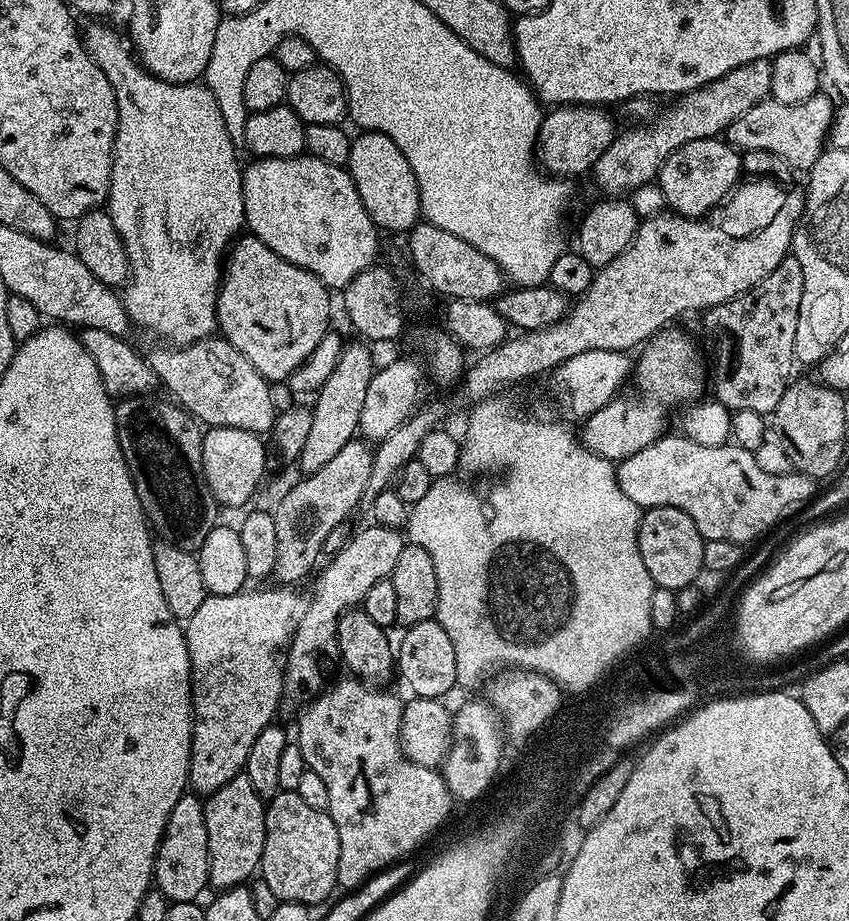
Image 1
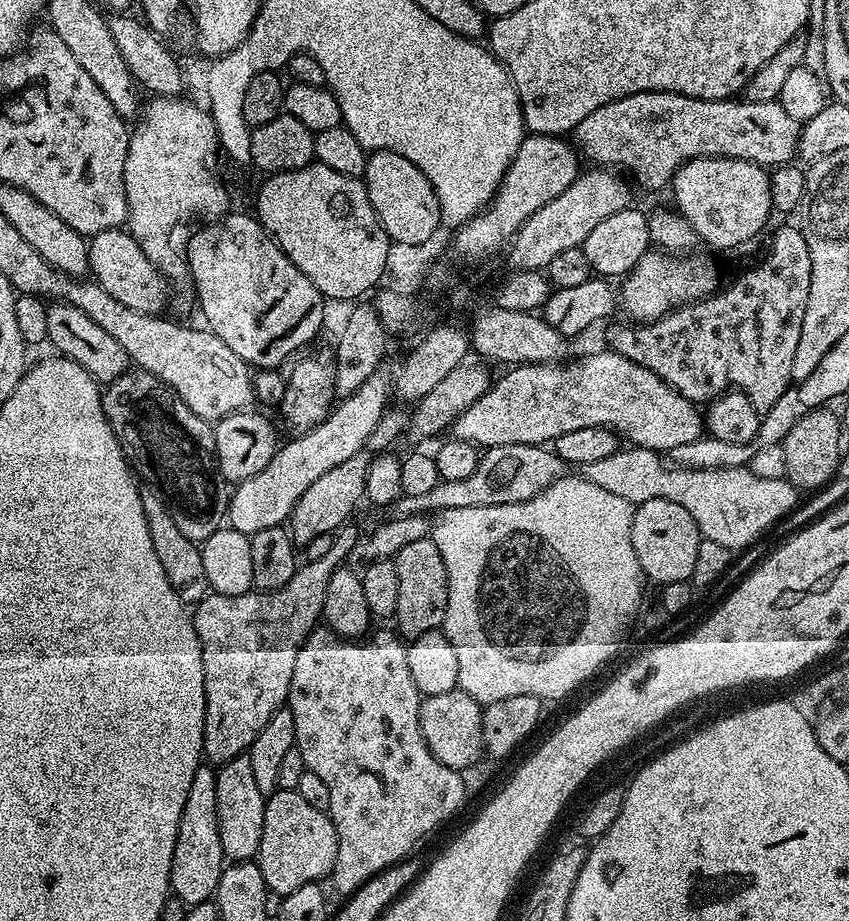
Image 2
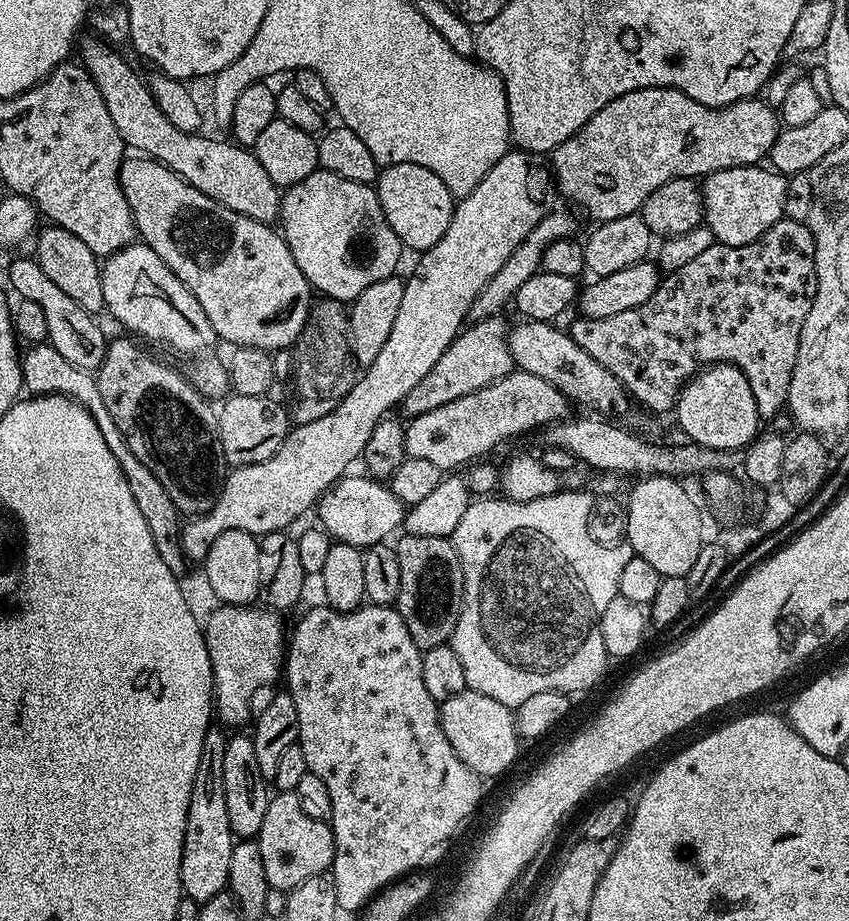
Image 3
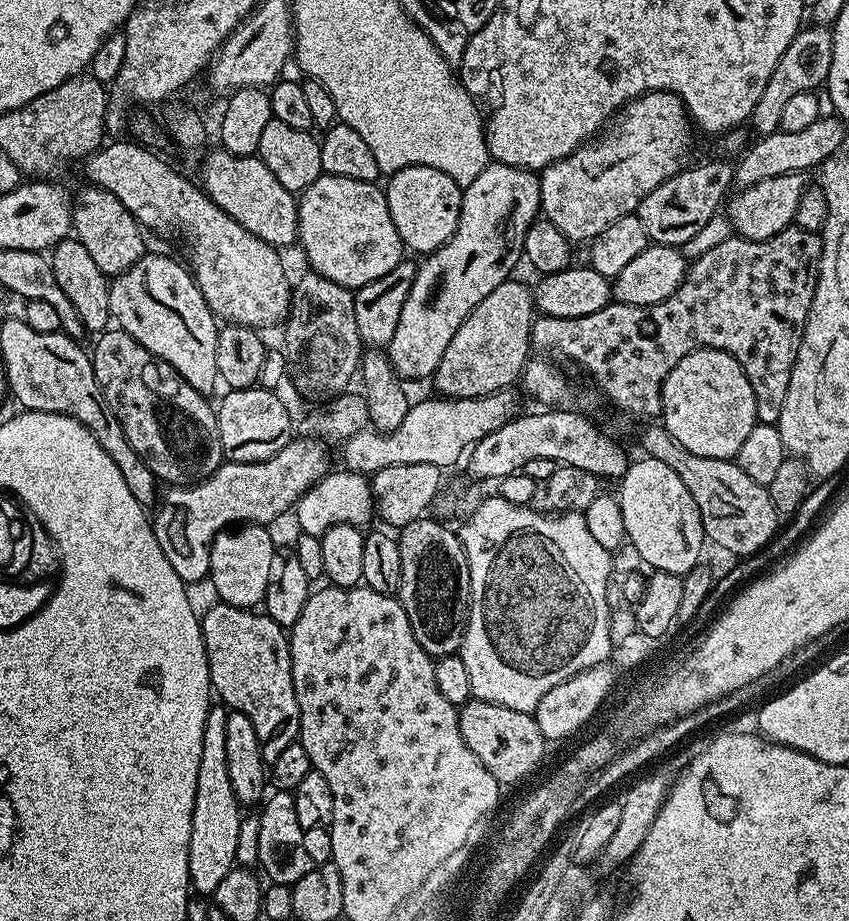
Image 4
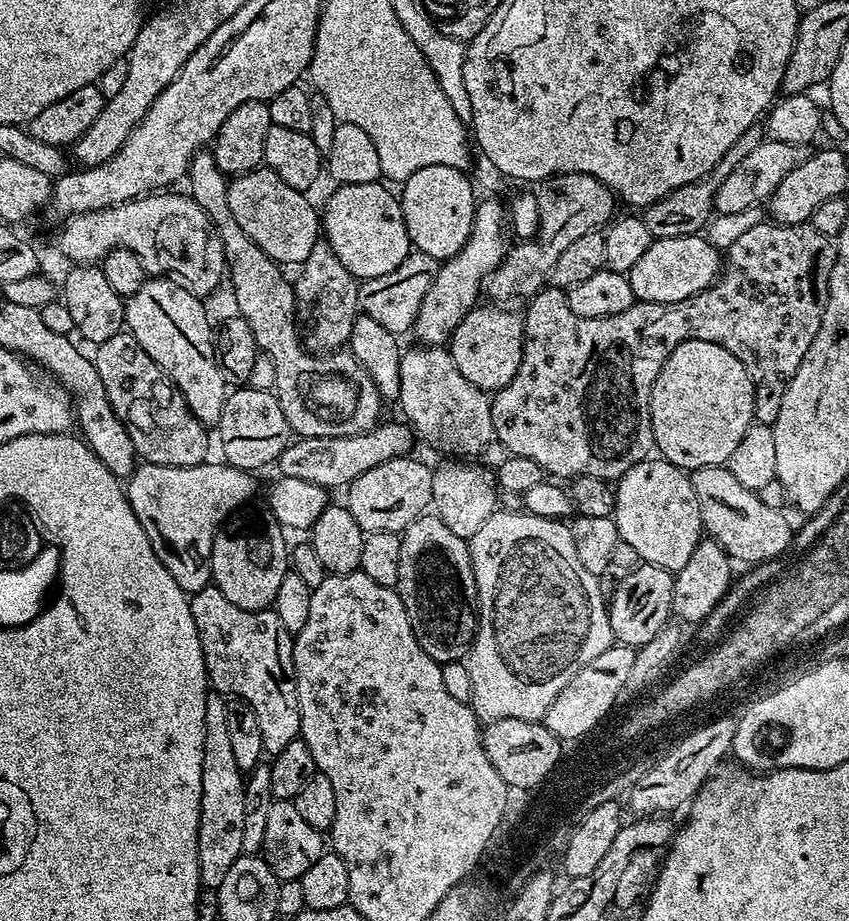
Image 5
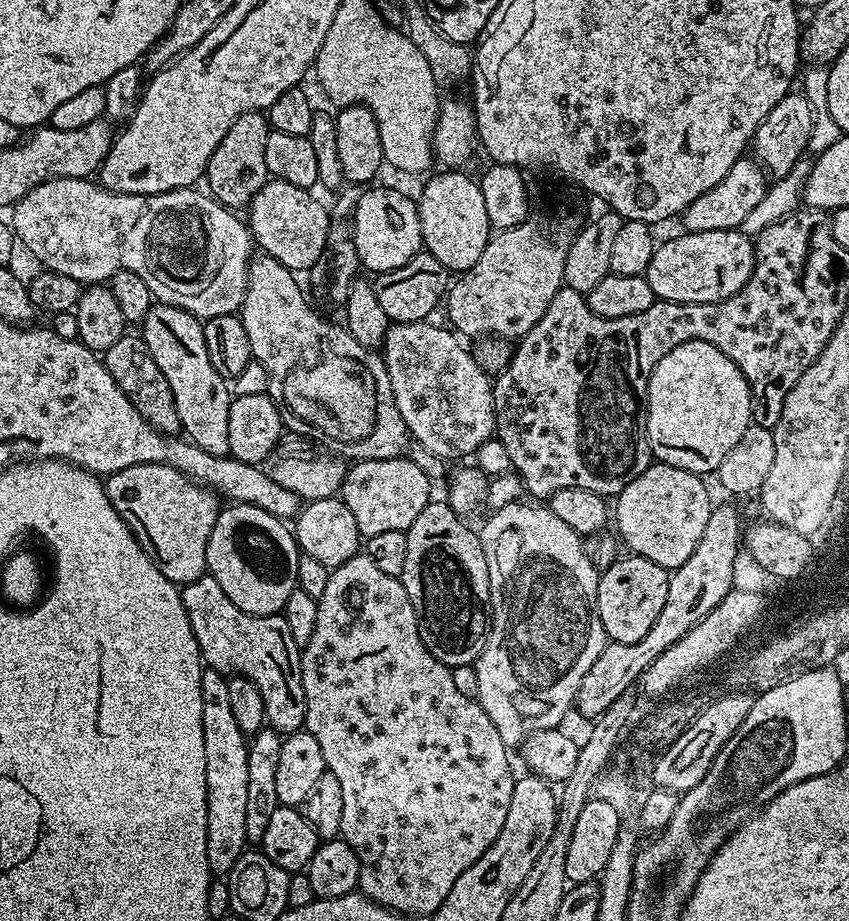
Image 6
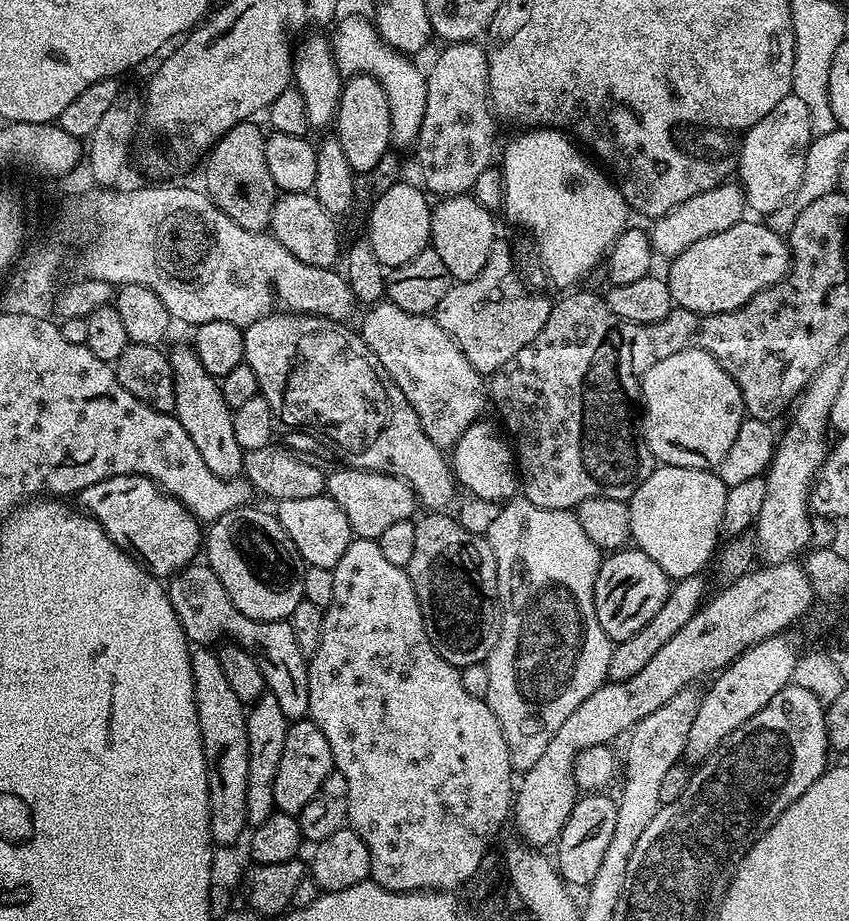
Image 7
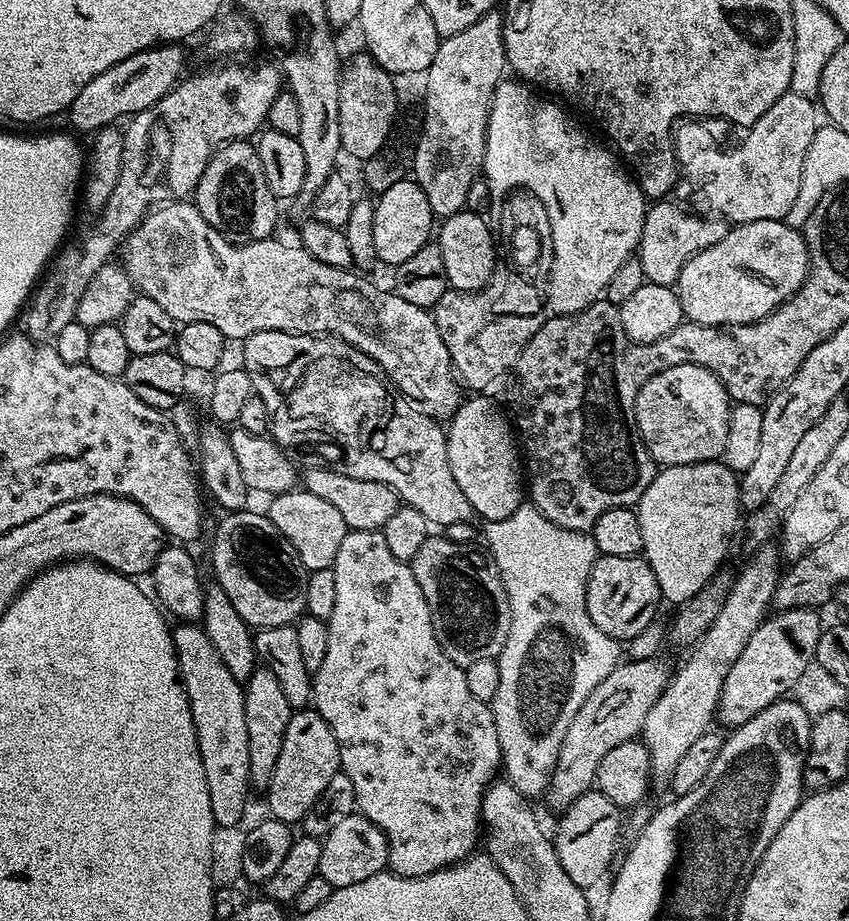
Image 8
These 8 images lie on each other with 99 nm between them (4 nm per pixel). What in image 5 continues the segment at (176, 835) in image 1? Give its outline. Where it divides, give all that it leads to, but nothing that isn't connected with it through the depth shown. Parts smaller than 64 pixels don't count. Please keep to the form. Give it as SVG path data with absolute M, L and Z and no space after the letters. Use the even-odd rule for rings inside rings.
M209 691L206 702L206 730L202 750L202 806L198 826L198 874L206 888L220 888L230 866L242 854L242 826L246 822L244 809L245 773L234 759L226 727L225 697Z

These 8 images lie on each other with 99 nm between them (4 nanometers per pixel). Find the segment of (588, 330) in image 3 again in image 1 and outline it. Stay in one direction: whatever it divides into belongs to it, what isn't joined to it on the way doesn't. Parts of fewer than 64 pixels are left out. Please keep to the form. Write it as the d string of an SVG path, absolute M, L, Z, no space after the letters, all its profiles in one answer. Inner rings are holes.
M789 254L771 274L766 274L758 286L735 296L732 300L707 309L703 313L704 328L716 335L716 378L711 379L710 388L714 398L732 412L754 410L761 414L772 414L793 379L792 364L796 360L794 333L798 331L798 314L802 306L802 266L795 256Z

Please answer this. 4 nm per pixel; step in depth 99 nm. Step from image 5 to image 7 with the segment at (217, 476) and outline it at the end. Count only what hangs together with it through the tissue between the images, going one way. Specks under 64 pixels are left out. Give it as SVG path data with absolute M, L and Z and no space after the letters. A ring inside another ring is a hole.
M111 476L94 486L86 486L78 493L79 507L93 520L98 521L106 534L123 552L134 553L135 559L141 561L145 568L157 578L171 578L181 572L186 565L197 559L196 551L202 548L202 524L196 517L184 509L168 493L160 491L156 483L145 476Z

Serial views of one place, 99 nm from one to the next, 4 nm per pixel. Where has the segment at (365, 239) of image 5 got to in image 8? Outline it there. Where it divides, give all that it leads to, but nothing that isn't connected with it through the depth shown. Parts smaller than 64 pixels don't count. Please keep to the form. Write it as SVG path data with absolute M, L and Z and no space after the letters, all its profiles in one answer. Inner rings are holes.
M405 178L394 182L390 190L379 193L374 210L374 250L376 259L382 265L397 266L422 247L430 243L434 236L434 217L430 210L430 202L426 202L426 194L416 185L415 179Z

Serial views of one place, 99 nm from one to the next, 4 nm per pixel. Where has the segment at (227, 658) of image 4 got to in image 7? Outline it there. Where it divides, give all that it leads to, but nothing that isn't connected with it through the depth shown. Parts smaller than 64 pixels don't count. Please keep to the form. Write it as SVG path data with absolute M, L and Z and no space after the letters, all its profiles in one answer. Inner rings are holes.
M193 562L167 581L168 600L172 603L174 614L182 626L184 635L196 646L212 646L225 637L231 643L242 646L258 662L262 670L267 691L278 698L282 714L291 722L307 717L310 706L310 686L308 685L308 660L298 650L294 630L287 620L255 620L246 618L230 602L218 574L207 562ZM224 632L228 636L224 636ZM224 636L224 637L223 637ZM216 640L216 641L215 641Z

